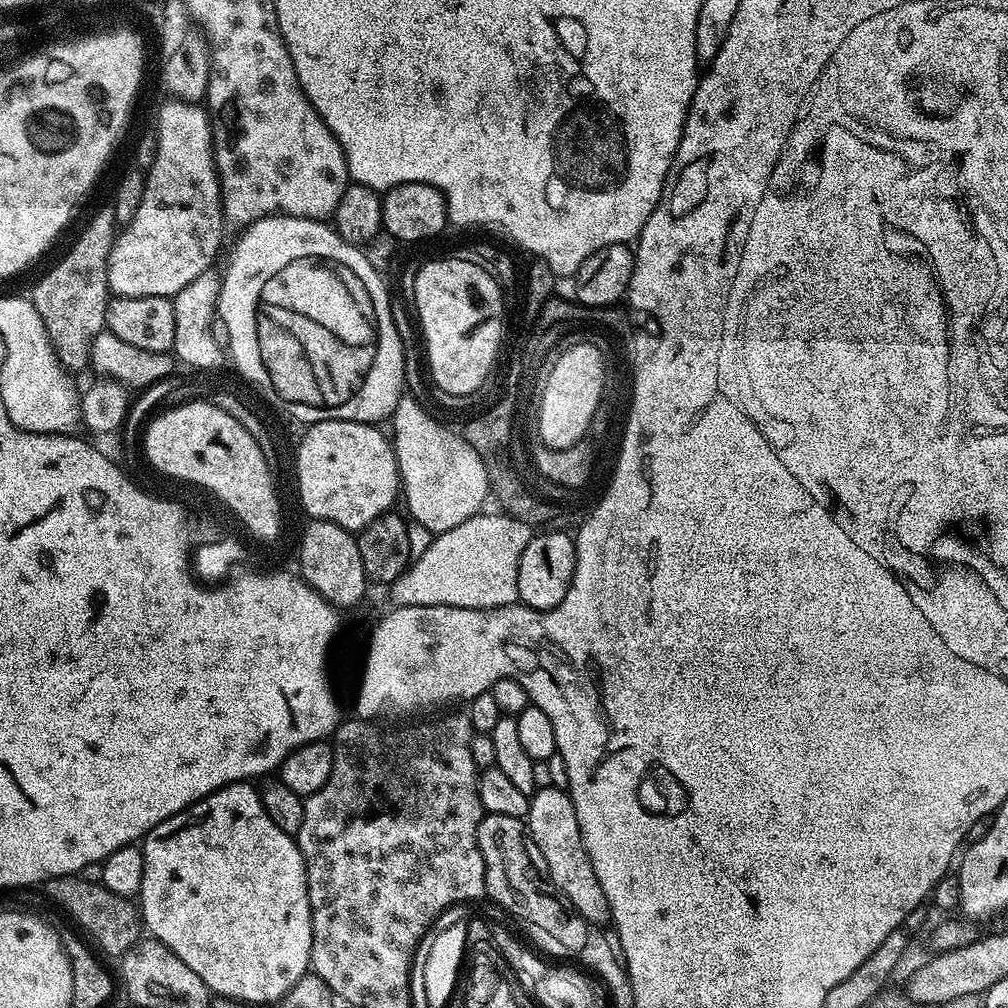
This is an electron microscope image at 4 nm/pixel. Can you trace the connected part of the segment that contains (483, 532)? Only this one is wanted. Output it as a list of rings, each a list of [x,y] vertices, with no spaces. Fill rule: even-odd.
[[[509,514],[500,516],[471,516],[462,526],[446,530],[435,537],[436,540],[424,553],[411,561],[410,567],[390,585],[392,604],[406,606],[458,606],[459,608],[497,608],[519,601],[518,566],[522,550],[532,541],[533,525],[524,520],[517,520]]]

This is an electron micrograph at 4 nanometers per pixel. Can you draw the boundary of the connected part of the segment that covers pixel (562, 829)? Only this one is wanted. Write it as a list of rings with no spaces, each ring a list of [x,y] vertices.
[[[541,788],[531,797],[526,832],[530,837],[531,847],[538,856],[540,851],[540,856],[544,859],[543,871],[557,892],[572,903],[574,910],[578,910],[580,917],[589,926],[607,925],[612,919],[610,902],[606,902],[606,894],[598,883],[598,874],[594,874],[594,866],[590,866],[590,858],[582,842],[582,830],[578,830],[578,814],[565,789]]]

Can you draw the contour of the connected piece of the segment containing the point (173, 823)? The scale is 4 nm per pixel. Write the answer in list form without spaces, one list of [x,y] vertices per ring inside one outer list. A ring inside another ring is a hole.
[[[252,782],[227,784],[217,792],[211,792],[206,798],[194,802],[186,810],[166,818],[158,826],[148,831],[142,841],[144,850],[144,873],[142,874],[142,886],[138,897],[138,907],[142,917],[143,927],[147,935],[154,940],[160,940],[208,988],[209,993],[219,996],[230,996],[235,1000],[243,1000],[247,1005],[272,1004],[284,999],[284,996],[304,976],[309,975],[312,963],[312,915],[310,914],[310,898],[308,897],[308,875],[304,859],[300,853],[300,845],[293,837],[278,830],[274,822],[270,822],[270,814],[266,814],[266,806],[262,806],[262,798],[257,785]]]

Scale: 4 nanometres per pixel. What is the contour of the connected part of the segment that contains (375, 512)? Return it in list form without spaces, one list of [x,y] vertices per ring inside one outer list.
[[[323,420],[309,424],[303,430],[304,437],[300,440],[294,465],[300,469],[302,499],[308,508],[312,508],[311,519],[334,522],[347,532],[356,534],[393,507],[392,503],[398,500],[402,492],[400,468],[396,464],[396,451],[392,449],[389,437],[385,433],[383,436],[379,427],[349,420]]]

